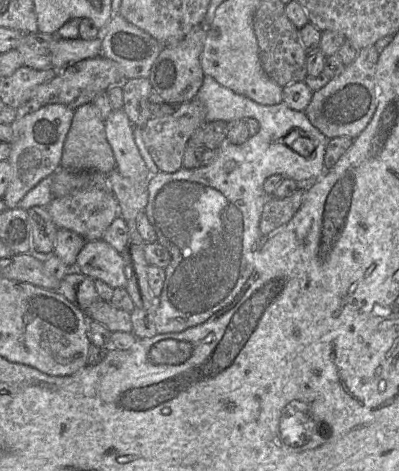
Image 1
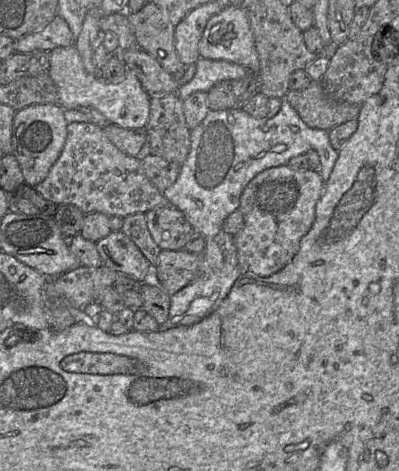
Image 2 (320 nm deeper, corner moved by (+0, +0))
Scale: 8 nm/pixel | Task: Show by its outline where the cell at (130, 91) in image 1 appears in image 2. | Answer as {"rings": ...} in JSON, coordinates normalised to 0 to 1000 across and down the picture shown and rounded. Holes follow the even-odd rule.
{"rings":[[[441,200],[386,202],[376,208],[376,240],[363,268],[376,327],[456,350],[479,304],[459,234],[459,212]]]}

